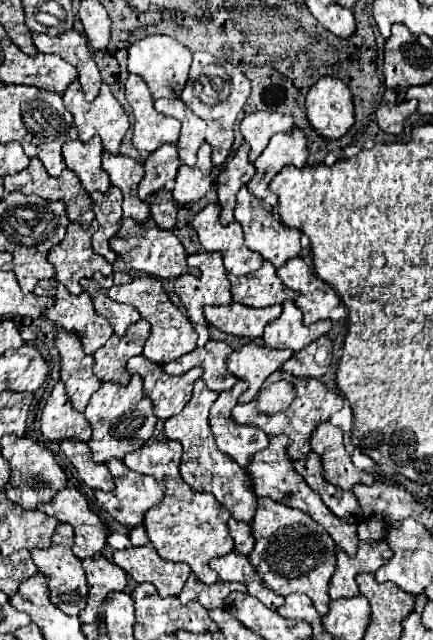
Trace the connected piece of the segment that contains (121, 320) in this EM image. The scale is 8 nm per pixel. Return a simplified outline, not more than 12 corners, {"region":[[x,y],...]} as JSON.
{"region":[[105,291],[93,295],[97,313],[125,335],[141,315],[129,305],[111,301]]}

